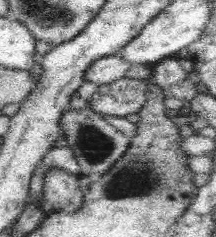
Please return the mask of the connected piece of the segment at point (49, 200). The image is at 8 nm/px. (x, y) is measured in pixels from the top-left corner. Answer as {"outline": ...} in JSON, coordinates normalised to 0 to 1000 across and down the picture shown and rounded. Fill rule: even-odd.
{"outline":[[[236,709],[204,734],[199,852],[231,890],[361,886],[384,819],[366,797],[370,743],[278,709]]]}

